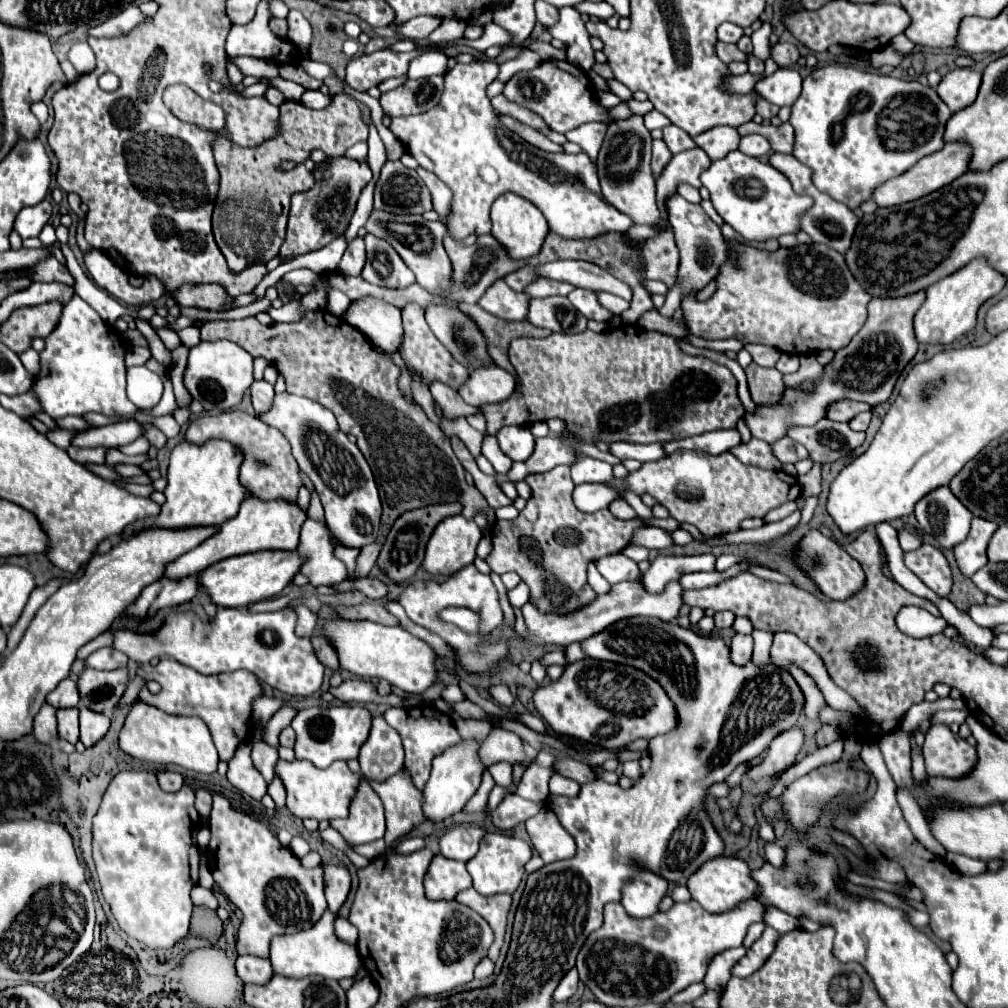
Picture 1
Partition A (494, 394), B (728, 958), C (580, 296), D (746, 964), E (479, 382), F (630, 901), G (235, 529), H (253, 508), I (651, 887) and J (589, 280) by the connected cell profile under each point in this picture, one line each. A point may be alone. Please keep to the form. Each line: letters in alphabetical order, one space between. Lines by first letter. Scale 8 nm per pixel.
A E
B
C
D
F I
G H
J

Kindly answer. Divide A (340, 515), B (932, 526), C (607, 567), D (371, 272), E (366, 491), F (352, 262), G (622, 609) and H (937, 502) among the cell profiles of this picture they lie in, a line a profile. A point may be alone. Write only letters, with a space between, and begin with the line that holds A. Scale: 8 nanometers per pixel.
A E
B H
C
D
F
G

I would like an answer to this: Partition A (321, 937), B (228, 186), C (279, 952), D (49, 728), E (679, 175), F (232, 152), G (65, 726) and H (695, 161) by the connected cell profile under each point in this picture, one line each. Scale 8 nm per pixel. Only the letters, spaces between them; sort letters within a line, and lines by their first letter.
A C
B F
D
E H
G

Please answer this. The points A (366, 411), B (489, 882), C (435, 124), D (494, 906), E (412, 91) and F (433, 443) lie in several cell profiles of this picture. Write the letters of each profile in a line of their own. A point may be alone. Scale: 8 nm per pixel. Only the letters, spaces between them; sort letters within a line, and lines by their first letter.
A F
B
C
D
E

